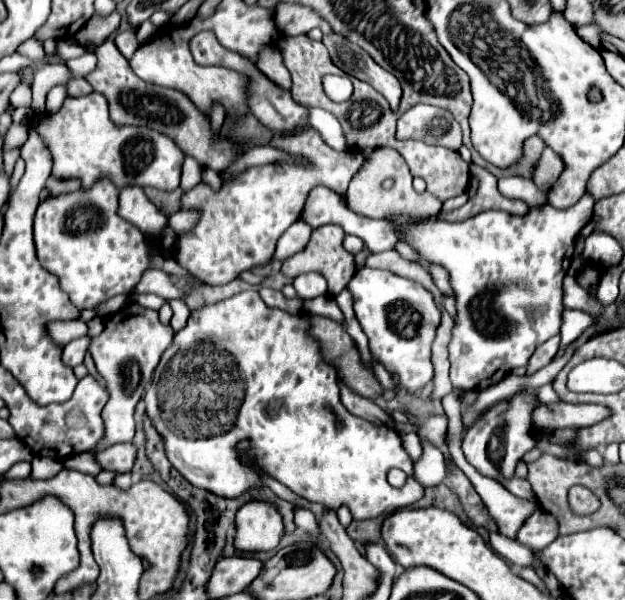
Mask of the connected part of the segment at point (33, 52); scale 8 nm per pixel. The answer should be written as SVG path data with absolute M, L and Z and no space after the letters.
M35 37L22 43L18 47L17 52L33 60L36 66L44 66L44 62L42 62L42 58L45 56L43 44L39 40L36 40Z

